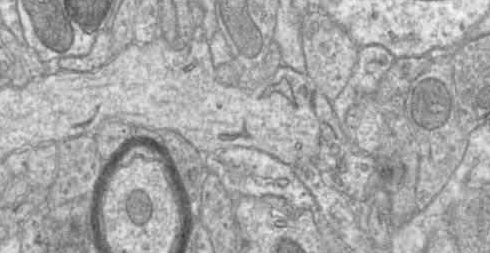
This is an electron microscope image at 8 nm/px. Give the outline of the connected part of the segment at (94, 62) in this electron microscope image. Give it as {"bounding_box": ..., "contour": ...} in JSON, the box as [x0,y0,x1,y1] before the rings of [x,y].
{"bounding_box":[56,30,113,72],"contour":[[[104,30],[97,35],[91,51],[85,56],[64,57],[56,62],[60,70],[89,72],[95,71],[108,63],[113,55],[112,35]]]}

